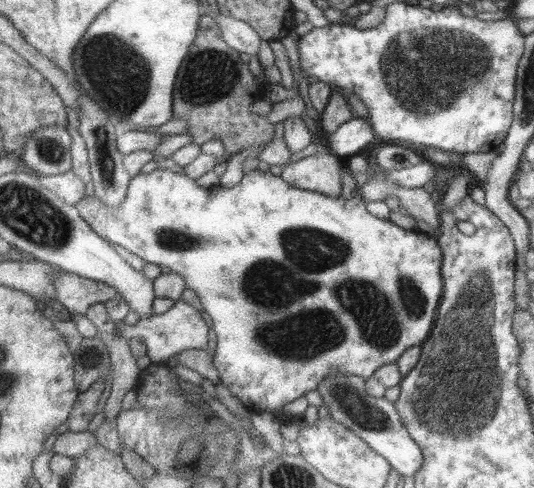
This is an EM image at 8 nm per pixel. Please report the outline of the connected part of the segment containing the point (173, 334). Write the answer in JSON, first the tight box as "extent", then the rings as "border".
{"extent":[118,300,210,363],"border":[[[183,300],[176,301],[166,313],[141,317],[135,325],[124,323],[118,330],[128,341],[132,337],[138,337],[146,344],[147,356],[157,363],[166,362],[172,355],[185,349],[206,349],[210,335],[210,325],[202,317],[202,312]]]}

